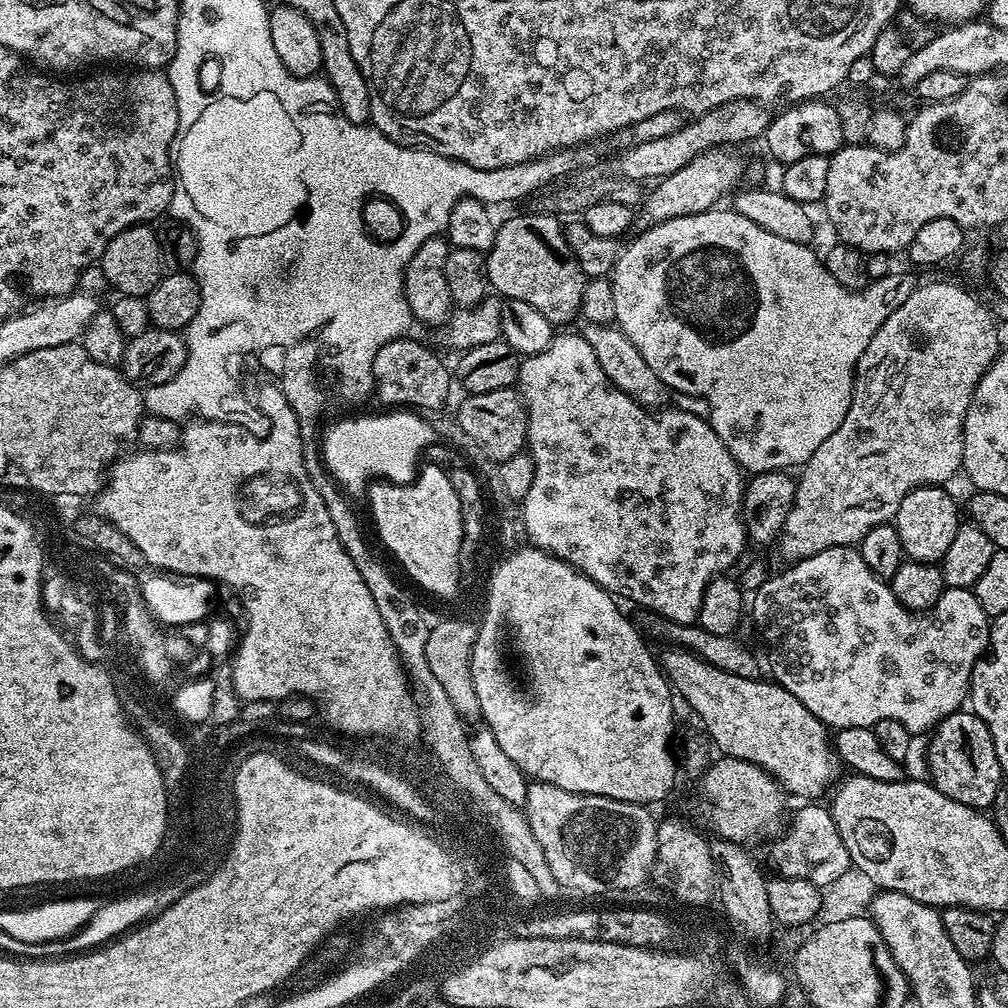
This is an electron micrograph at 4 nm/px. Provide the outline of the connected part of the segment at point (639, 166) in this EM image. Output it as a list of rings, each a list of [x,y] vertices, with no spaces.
[[[736,100],[722,107],[708,111],[702,116],[687,121],[682,127],[665,136],[651,139],[621,149],[616,158],[604,168],[610,176],[628,177],[631,180],[647,181],[646,178],[661,180],[688,165],[695,156],[715,147],[738,146],[740,142],[758,140],[763,137],[771,120],[771,111],[766,111],[757,101]]]

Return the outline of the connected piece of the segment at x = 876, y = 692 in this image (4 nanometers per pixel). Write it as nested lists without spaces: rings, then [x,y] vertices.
[[[855,547],[827,548],[814,554],[813,558],[816,560],[816,588],[820,588],[820,592],[812,592],[812,588],[808,588],[808,596],[816,596],[816,600],[812,600],[812,604],[816,604],[816,616],[812,616],[812,608],[808,608],[808,616],[804,616],[804,620],[808,620],[808,644],[804,644],[804,648],[800,648],[800,652],[788,652],[788,660],[784,660],[784,664],[780,664],[780,668],[770,668],[771,679],[790,694],[794,694],[794,698],[798,698],[798,702],[802,702],[802,706],[806,706],[806,710],[810,710],[810,714],[814,714],[814,718],[818,718],[832,730],[850,726],[871,728],[872,725],[883,720],[897,720],[902,722],[902,726],[906,726],[908,732],[919,734],[919,732],[926,731],[925,733],[927,733],[929,730],[935,729],[936,725],[941,720],[945,720],[950,713],[961,711],[963,704],[960,703],[963,700],[965,703],[970,696],[974,666],[988,651],[990,617],[982,610],[975,591],[967,588],[945,587],[936,605],[929,608],[927,612],[923,614],[907,612],[898,602],[898,598],[894,598],[891,583],[876,576],[870,570],[870,566],[866,566],[866,562],[862,562],[859,551]]]

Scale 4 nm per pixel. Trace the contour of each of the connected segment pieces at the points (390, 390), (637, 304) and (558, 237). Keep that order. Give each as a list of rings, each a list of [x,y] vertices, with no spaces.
[[[401,338],[388,342],[374,358],[374,396],[396,410],[440,408],[448,400],[448,387],[454,384],[447,368],[430,349],[416,340]]]
[[[734,210],[720,211],[670,218],[652,228],[643,229],[639,233],[641,236],[629,248],[627,245],[621,251],[616,269],[610,277],[614,286],[615,323],[626,334],[626,338],[634,342],[638,354],[646,358],[646,366],[650,366],[650,370],[662,378],[669,390],[681,392],[684,396],[701,396],[708,403],[707,419],[745,473],[796,470],[814,454],[814,450],[818,450],[818,446],[822,446],[822,442],[826,442],[826,438],[830,438],[830,434],[834,434],[834,430],[838,430],[838,426],[842,426],[842,418],[846,418],[846,410],[850,410],[852,405],[858,362],[866,346],[870,346],[870,338],[874,338],[882,322],[886,322],[889,311],[896,307],[898,296],[888,292],[889,285],[884,282],[873,283],[870,290],[861,293],[846,290],[834,282],[823,259],[819,255],[815,256],[808,244],[786,242],[786,238],[778,238],[778,234],[762,230],[762,226],[754,226],[750,218]]]
[[[537,210],[529,216],[510,217],[497,227],[494,246],[486,259],[491,291],[505,301],[527,302],[553,326],[568,324],[580,316],[586,277],[566,242],[564,224],[555,215]]]

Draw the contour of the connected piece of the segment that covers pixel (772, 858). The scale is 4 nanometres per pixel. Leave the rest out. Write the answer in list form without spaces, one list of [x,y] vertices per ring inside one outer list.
[[[808,802],[796,813],[791,813],[790,823],[780,835],[771,841],[768,848],[768,864],[777,877],[786,880],[805,880],[817,886],[834,882],[852,867],[852,859],[834,826],[834,818],[823,803]]]

